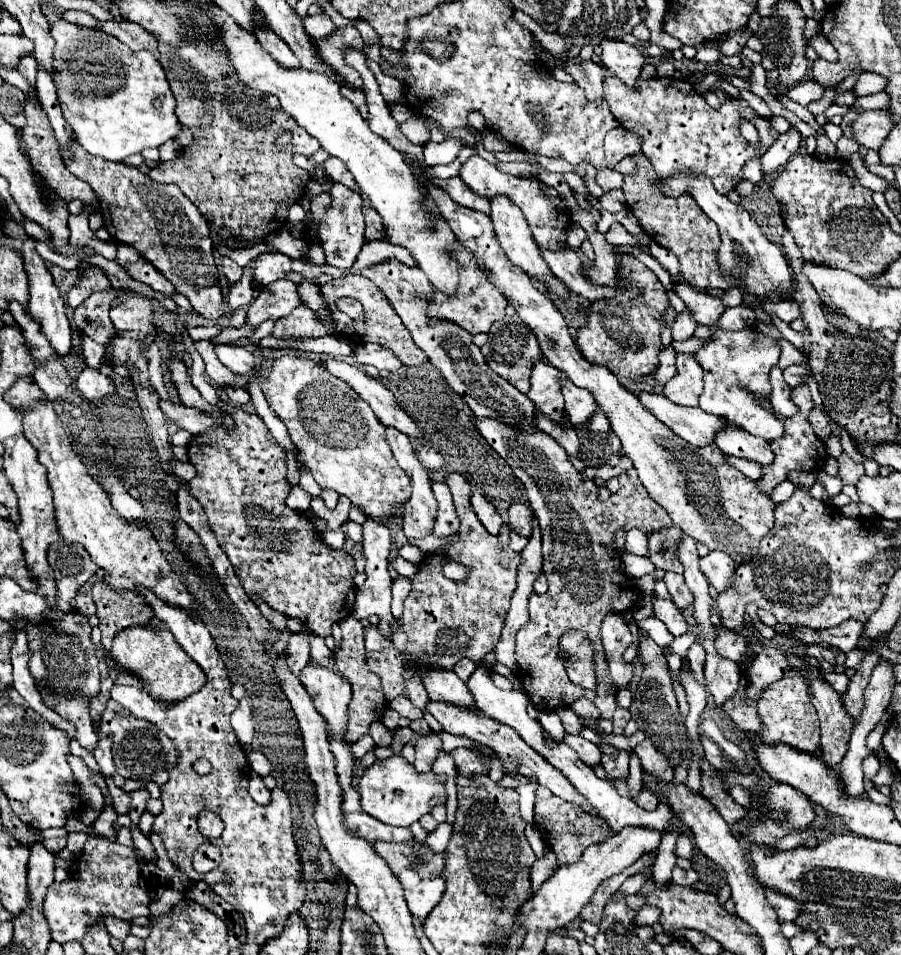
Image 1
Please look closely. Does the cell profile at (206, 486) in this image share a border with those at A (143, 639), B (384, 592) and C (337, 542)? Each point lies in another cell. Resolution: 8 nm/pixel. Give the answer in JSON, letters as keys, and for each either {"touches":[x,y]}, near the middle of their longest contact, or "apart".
{"A":"apart","B":{"touches":[354,601]},"C":{"touches":[331,546]}}

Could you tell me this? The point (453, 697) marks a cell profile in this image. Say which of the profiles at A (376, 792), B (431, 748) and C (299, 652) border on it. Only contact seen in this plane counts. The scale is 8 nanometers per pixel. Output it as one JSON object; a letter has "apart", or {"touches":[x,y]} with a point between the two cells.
{"A":"apart","B":"apart","C":"apart"}

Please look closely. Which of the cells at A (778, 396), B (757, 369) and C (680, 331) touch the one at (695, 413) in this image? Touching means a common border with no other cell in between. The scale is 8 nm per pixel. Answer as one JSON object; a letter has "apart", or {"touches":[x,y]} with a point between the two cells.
{"A":"apart","B":{"touches":[710,412]},"C":"apart"}

